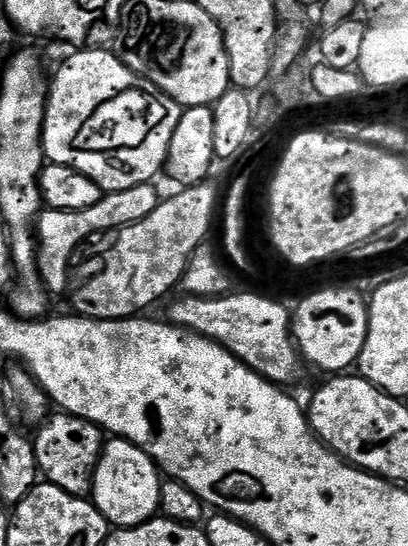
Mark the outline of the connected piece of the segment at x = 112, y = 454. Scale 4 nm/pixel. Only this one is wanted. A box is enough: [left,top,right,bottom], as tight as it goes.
[90,439,162,529]

